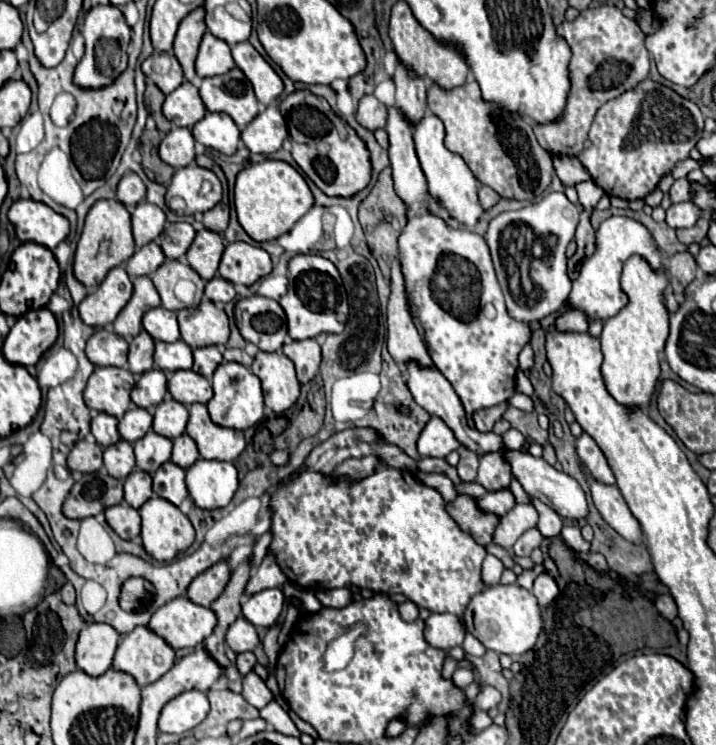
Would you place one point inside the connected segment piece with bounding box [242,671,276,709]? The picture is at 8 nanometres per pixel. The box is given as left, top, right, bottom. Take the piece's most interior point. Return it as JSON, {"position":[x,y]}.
{"position":[255,691]}

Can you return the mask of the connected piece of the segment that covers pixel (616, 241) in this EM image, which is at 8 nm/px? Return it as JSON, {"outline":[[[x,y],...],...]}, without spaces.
{"outline":[[[624,217],[609,218],[600,225],[596,231],[596,245],[598,245],[596,253],[590,259],[586,259],[586,263],[582,265],[580,277],[572,283],[572,293],[568,297],[568,303],[572,309],[582,309],[590,321],[594,319],[606,321],[626,305],[626,295],[620,289],[620,273],[622,273],[624,261],[630,255],[638,253],[652,265],[652,269],[662,269],[662,255],[654,247],[652,235],[648,233],[648,229],[636,223],[636,231],[630,231],[630,227],[624,225]]]}

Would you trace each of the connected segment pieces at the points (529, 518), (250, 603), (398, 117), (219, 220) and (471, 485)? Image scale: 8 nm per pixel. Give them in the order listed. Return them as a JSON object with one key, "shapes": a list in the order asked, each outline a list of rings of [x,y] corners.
{"shapes":[[[[530,503],[514,505],[514,509],[510,509],[496,527],[498,533],[494,533],[494,543],[504,549],[510,549],[524,531],[536,527],[536,521],[538,513]]],[[[264,589],[260,593],[250,595],[248,599],[242,601],[242,615],[252,623],[252,625],[262,625],[262,627],[272,627],[276,625],[280,613],[284,607],[284,593],[282,589]]],[[[390,107],[388,111],[386,133],[390,135],[388,153],[390,153],[394,189],[408,203],[408,225],[400,235],[398,245],[400,245],[402,273],[406,279],[406,291],[414,311],[414,325],[422,335],[434,365],[452,383],[456,395],[460,397],[462,407],[466,411],[468,425],[474,427],[474,419],[472,419],[474,411],[500,405],[516,393],[518,353],[530,341],[530,325],[524,325],[524,321],[516,321],[510,317],[504,305],[504,297],[500,293],[500,285],[496,281],[496,273],[484,237],[466,231],[464,227],[460,229],[450,227],[444,219],[430,215],[426,207],[428,185],[420,169],[420,161],[416,161],[416,151],[412,143],[412,123],[404,121],[404,113],[400,113],[400,109],[396,107]]],[[[220,203],[218,207],[210,209],[204,213],[204,219],[202,219],[204,227],[210,229],[210,231],[216,231],[216,233],[224,233],[224,229],[228,227],[228,205]]],[[[464,482],[462,485],[456,486],[456,491],[458,494],[466,493],[476,498],[482,497],[487,493],[486,489],[477,482]]]]}

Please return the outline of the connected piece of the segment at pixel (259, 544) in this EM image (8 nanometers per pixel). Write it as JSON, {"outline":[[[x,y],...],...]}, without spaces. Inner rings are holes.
{"outline":[[[272,531],[264,533],[262,537],[258,537],[258,541],[256,541],[254,549],[252,549],[252,565],[258,565],[258,563],[264,559],[270,543],[272,543]]]}

